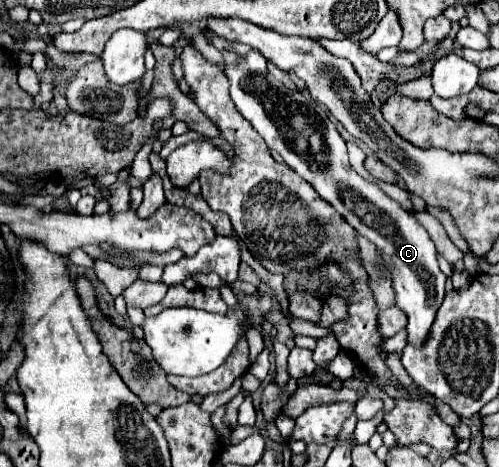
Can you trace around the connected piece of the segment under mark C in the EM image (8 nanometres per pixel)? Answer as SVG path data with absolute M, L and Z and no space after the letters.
M248 51L238 63L226 65L224 75L230 81L230 95L236 109L252 123L266 145L278 151L290 169L306 179L362 237L376 245L376 251L392 271L396 305L408 315L408 343L420 347L446 293L446 275L438 267L436 247L428 231L416 217L380 191L374 181L366 181L350 167L346 143L326 115L326 109L304 93L290 91L282 81L274 79L266 69L266 59L260 59L258 51Z

